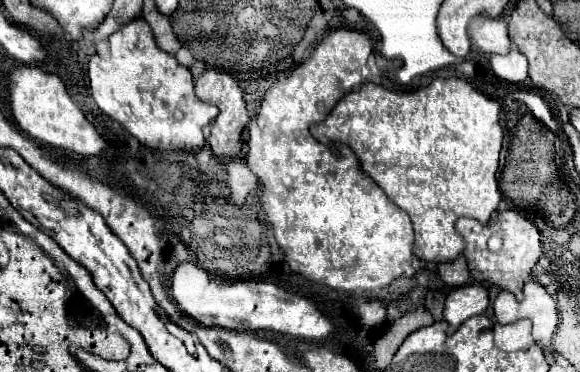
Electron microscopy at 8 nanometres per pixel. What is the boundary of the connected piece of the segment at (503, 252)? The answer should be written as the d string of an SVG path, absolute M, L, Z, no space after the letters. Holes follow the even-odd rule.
M505 210L499 214L497 224L485 224L481 226L477 220L471 218L459 218L455 224L457 234L465 240L463 256L467 260L469 272L477 282L491 282L499 286L501 290L513 292L519 296L519 288L523 288L523 282L529 278L531 268L537 264L537 258L543 252L541 246L541 234L533 222L529 222L519 210ZM497 236L501 240L499 250L489 248L489 238Z

